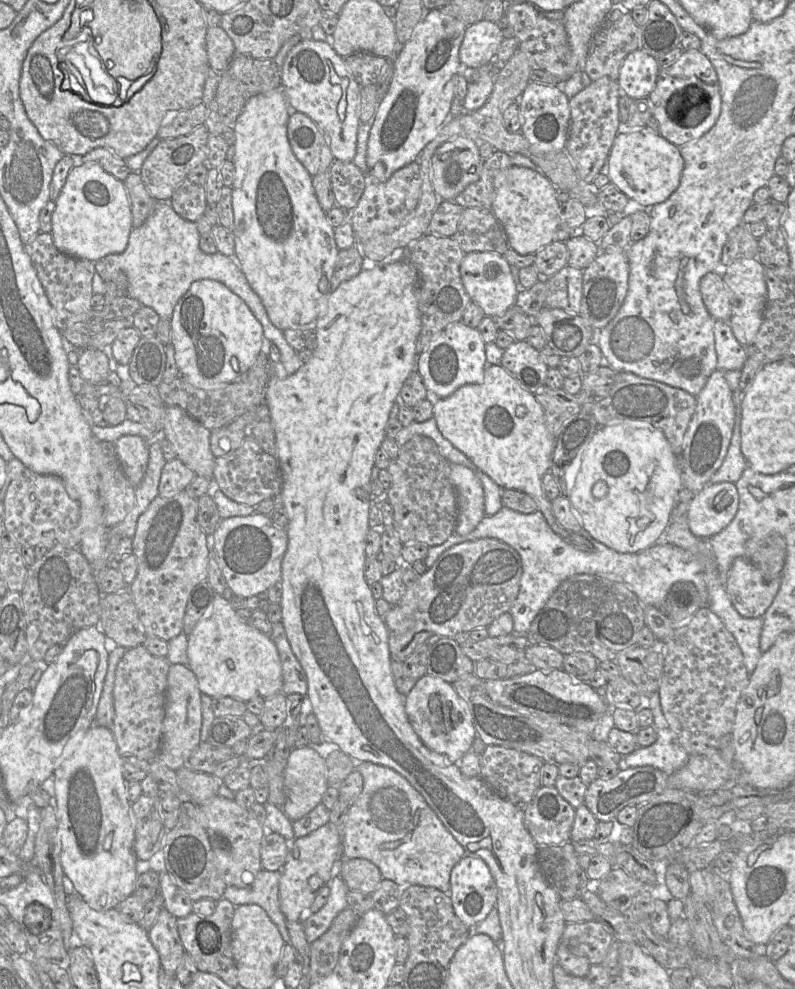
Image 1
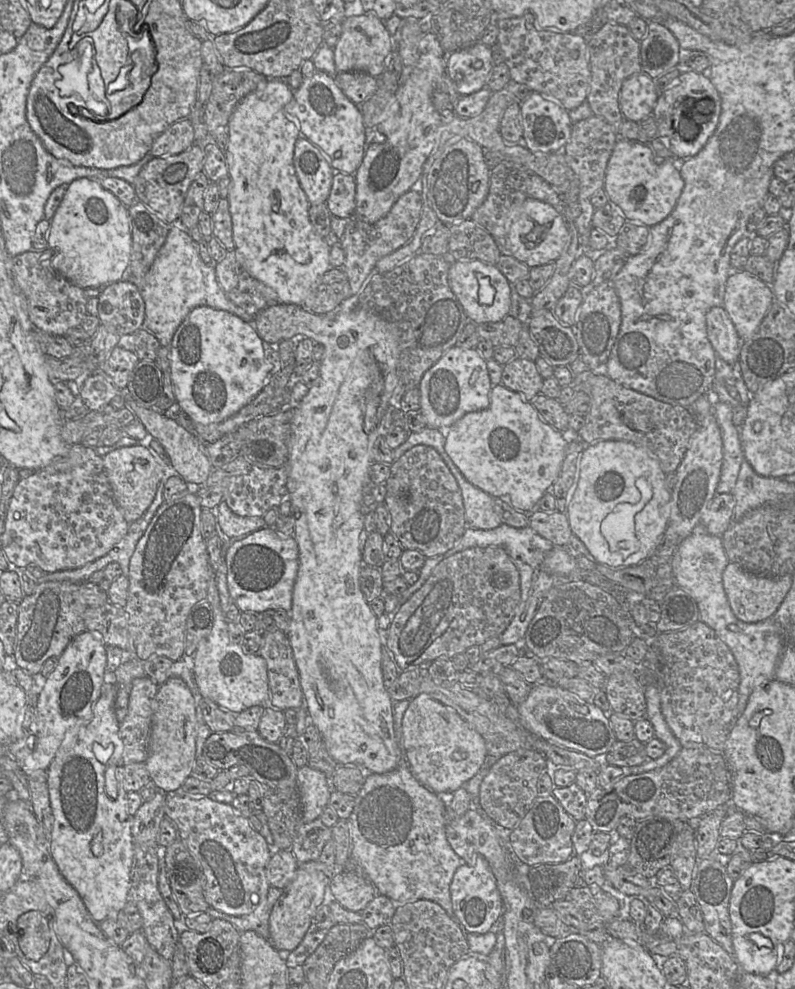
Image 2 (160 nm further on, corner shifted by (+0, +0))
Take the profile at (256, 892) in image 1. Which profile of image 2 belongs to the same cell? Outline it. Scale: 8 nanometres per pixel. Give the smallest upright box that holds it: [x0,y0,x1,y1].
[207,886,283,939]

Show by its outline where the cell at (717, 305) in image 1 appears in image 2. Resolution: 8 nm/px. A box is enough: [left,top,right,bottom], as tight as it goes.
[706,308,743,364]

